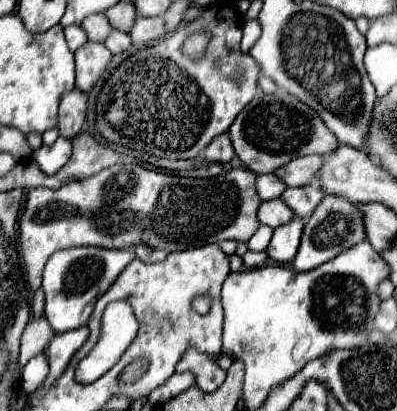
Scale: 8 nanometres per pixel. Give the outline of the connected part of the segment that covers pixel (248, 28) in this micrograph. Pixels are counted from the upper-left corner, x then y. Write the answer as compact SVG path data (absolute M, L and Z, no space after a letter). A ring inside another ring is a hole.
M245 20L243 24L243 40L241 40L241 50L249 52L249 48L255 44L255 40L261 34L261 24L257 20Z

